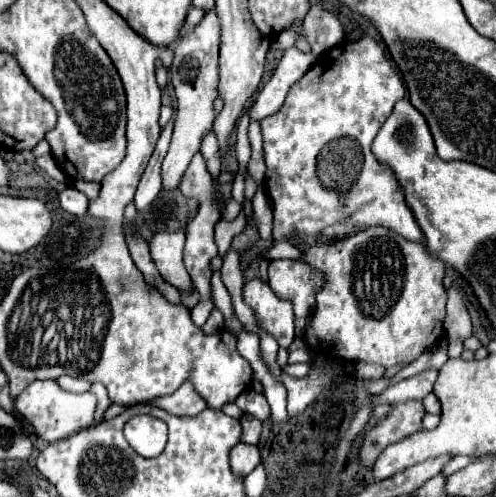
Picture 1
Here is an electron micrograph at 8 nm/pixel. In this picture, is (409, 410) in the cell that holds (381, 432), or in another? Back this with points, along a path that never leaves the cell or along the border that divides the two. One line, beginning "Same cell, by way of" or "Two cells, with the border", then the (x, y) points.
Same cell, by way of (397, 413)

